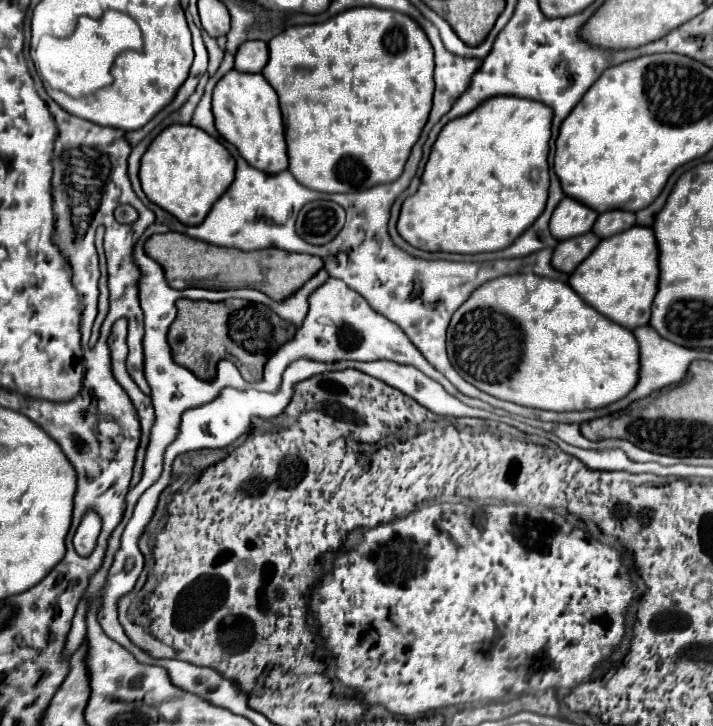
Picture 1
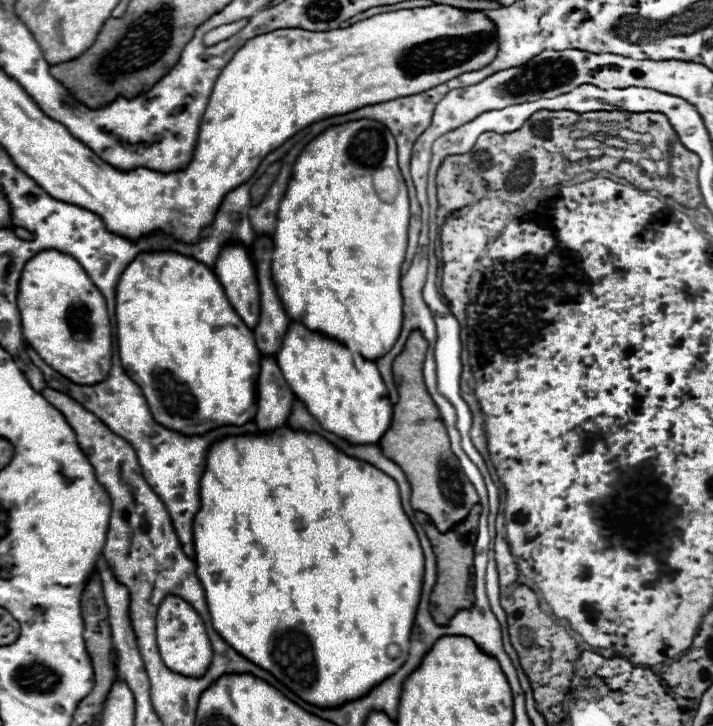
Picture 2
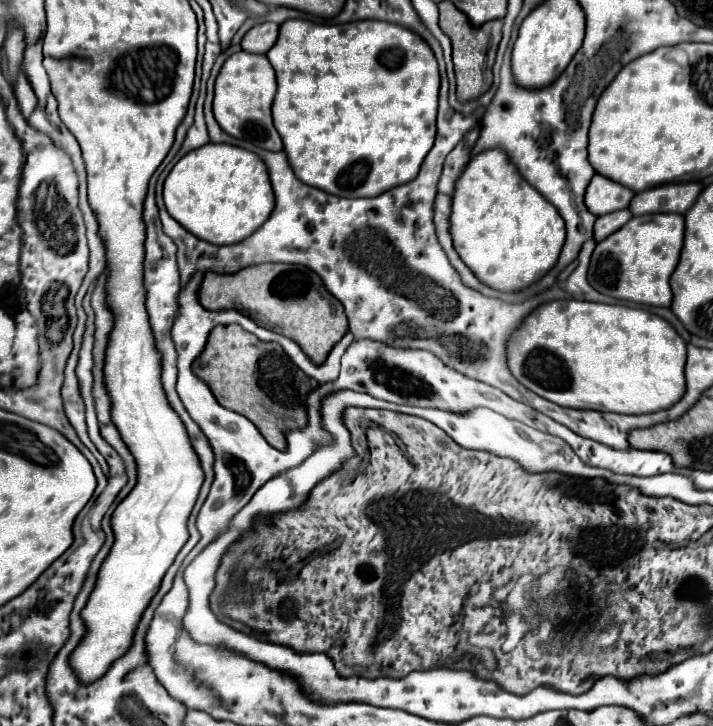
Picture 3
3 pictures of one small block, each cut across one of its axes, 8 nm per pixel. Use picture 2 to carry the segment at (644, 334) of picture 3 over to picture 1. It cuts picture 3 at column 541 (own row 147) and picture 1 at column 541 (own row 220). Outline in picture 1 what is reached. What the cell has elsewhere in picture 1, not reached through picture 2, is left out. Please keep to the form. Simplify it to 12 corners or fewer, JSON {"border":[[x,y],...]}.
{"border":[[566,282],[482,284],[448,358],[520,406],[608,406],[638,378],[630,330]]}

